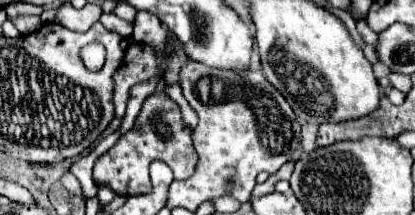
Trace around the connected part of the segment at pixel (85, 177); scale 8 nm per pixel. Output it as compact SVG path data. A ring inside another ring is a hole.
M115 132L109 134L109 136L103 138L87 156L79 158L77 162L73 162L73 166L67 170L67 172L71 172L71 174L81 182L81 186L83 186L83 190L87 190L89 198L91 198L91 196L97 196L97 186L95 186L95 180L93 180L93 164L95 164L97 158L99 158L103 152L107 152L117 140L119 140L119 134L115 134Z

